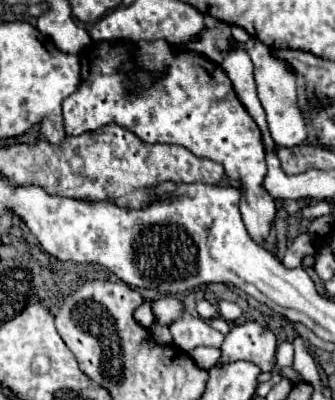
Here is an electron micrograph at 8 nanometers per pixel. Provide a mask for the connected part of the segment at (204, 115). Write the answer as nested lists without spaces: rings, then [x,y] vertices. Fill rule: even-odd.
[[[144,40],[144,42],[136,42],[136,44],[92,42],[88,48],[84,48],[80,52],[80,64],[82,64],[82,82],[80,82],[78,90],[72,96],[68,96],[62,104],[66,134],[78,136],[78,134],[92,132],[104,124],[114,122],[118,126],[132,130],[144,142],[178,144],[178,146],[188,148],[198,158],[208,158],[208,160],[222,164],[226,176],[230,180],[240,180],[240,186],[244,188],[240,212],[242,212],[242,220],[246,224],[248,234],[252,236],[252,240],[256,244],[266,242],[272,220],[276,216],[276,206],[274,206],[274,200],[268,198],[268,192],[262,188],[262,180],[266,174],[266,152],[262,146],[262,136],[260,136],[256,122],[252,122],[250,114],[244,110],[242,102],[238,100],[236,92],[232,90],[230,78],[224,74],[224,70],[220,70],[220,64],[216,64],[204,56],[198,56],[196,52],[188,52],[188,50],[178,52],[166,40],[152,40],[152,42]],[[134,64],[142,66],[144,70],[152,70],[152,72],[166,72],[166,76],[162,80],[154,82],[150,90],[146,90],[138,96],[128,96],[126,92],[130,90],[130,84],[126,82],[126,72],[132,70]]]

